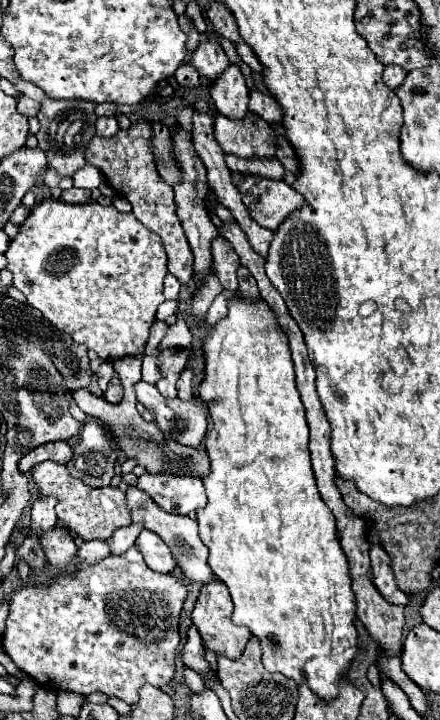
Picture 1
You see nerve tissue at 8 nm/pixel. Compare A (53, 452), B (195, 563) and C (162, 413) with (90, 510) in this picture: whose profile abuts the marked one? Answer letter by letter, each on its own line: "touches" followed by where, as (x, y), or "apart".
A: touches (48, 460)
B: touches (127, 508)
C: apart

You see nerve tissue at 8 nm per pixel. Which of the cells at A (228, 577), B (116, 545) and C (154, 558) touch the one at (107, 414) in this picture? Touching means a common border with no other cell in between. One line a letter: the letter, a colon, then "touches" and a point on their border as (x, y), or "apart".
A: touches (209, 460)
B: apart
C: apart

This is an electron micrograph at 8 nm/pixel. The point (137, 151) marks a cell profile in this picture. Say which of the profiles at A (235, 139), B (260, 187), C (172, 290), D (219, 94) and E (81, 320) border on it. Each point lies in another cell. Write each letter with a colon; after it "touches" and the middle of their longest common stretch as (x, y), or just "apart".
A: apart
B: apart
C: touches (175, 277)
D: apart
E: touches (156, 234)

